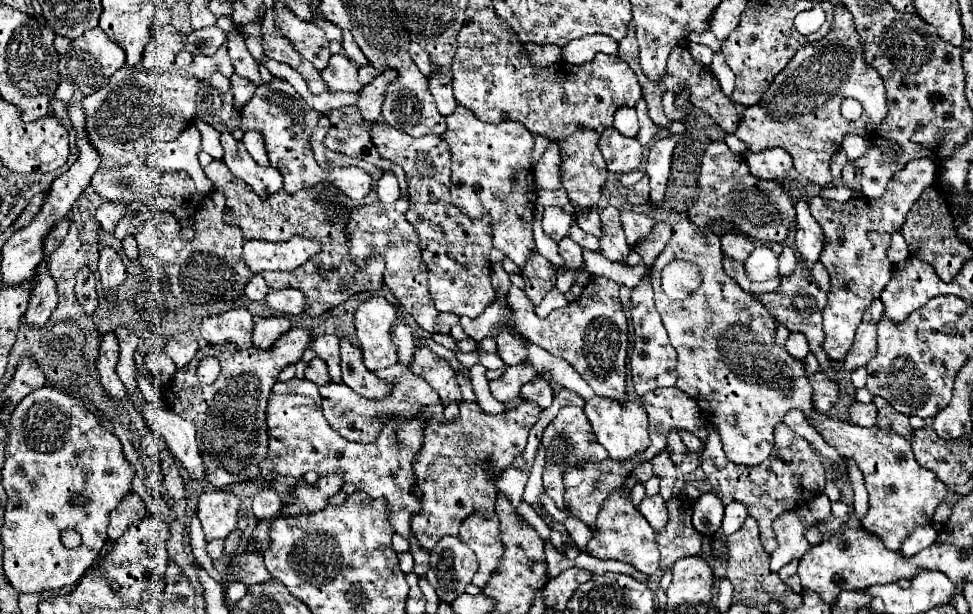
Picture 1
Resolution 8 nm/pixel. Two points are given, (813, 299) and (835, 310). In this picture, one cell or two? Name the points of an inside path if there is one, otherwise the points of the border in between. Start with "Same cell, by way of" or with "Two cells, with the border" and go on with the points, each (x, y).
Two cells, with the border (827, 291), (827, 304), (824, 310), (822, 310), (822, 328), (824, 333), (822, 348), (828, 355), (828, 358), (832, 360)

